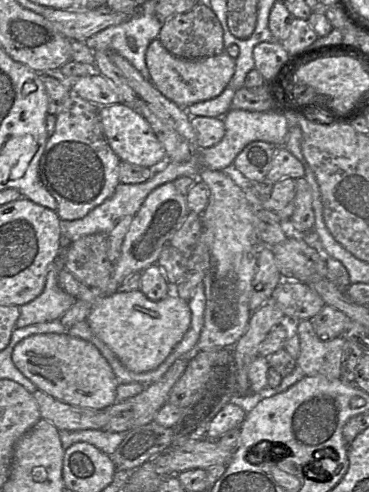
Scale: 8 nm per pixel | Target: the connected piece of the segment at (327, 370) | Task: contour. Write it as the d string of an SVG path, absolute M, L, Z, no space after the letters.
M310 320L296 323L300 342L300 354L296 365L306 376L324 375L328 379L341 377L341 360L346 340L339 336L332 340L322 341L313 329Z

